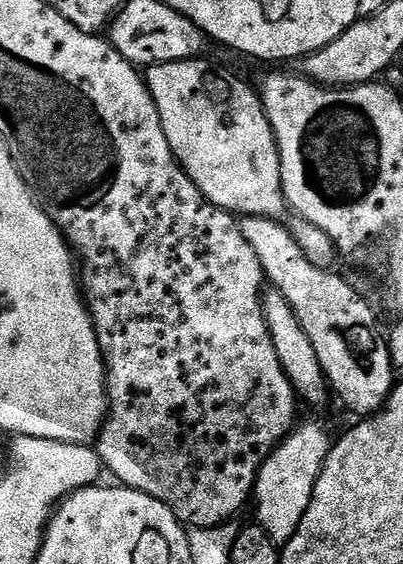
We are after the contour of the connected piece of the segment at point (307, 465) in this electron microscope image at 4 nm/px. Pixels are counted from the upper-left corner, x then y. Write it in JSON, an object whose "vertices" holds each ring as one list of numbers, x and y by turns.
{"vertices":[[299,422,297,426,295,426,294,430,290,432,289,435,286,436,285,439,279,443,278,448,274,450,271,455,269,455,266,459,266,463,262,466,261,469,258,470,258,482,254,485,254,494,252,496,253,502,256,504,258,502,258,519,257,522,260,526,268,533,268,537,272,537,272,541,279,545,285,545,287,541,292,538,292,536,296,533,296,529,300,525,300,521,304,517,304,513,308,513,308,505,312,501,312,497,314,496,314,490,316,489,316,481,320,477,320,469,324,465,324,461,328,457,328,453,330,452,332,446,332,435,330,439,330,435,325,431,324,428,321,427,318,423,302,423]]}

